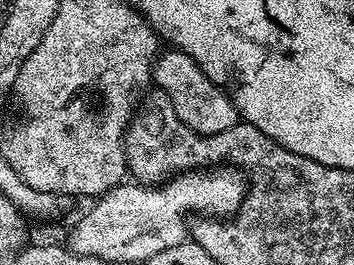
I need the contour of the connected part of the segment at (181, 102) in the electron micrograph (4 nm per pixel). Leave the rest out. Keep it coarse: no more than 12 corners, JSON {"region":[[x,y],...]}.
{"region":[[165,51],[151,80],[204,136],[236,128],[237,108],[185,52]]}

